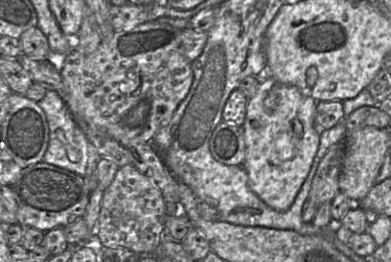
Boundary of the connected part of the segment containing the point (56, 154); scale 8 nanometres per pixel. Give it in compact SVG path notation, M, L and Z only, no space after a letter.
M47 90L45 97L37 103L46 115L50 132L49 145L43 161L84 177L87 166L98 163L101 158L96 148L89 142L81 128L77 125L58 93L53 90Z

